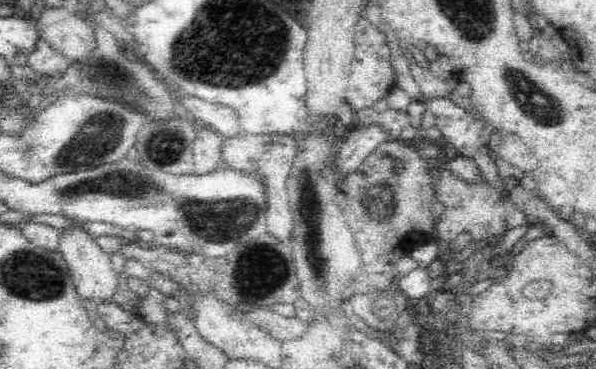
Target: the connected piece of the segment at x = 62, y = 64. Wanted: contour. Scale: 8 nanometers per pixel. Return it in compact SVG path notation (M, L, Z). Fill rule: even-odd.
M42 38L37 40L27 57L27 66L34 70L37 78L61 75L70 66L69 61Z

